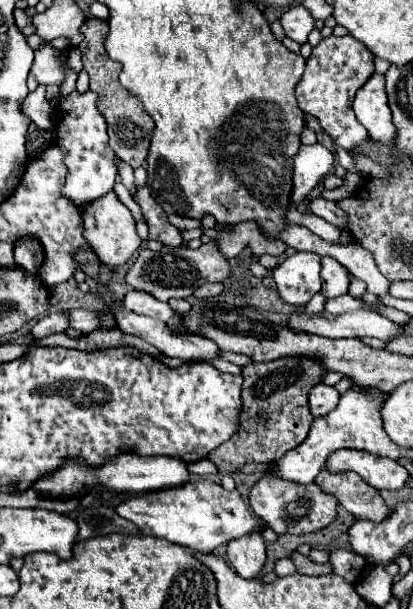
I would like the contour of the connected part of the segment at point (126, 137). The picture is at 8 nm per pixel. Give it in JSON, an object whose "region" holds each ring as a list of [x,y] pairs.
{"region":[[[90,17],[84,21],[82,29],[84,33],[84,41],[78,45],[78,49],[82,51],[82,63],[84,69],[90,75],[90,89],[98,95],[98,111],[102,113],[102,117],[108,123],[108,135],[110,135],[110,145],[114,149],[114,153],[128,165],[132,165],[134,169],[144,165],[146,155],[148,155],[148,147],[150,147],[150,139],[152,139],[152,117],[146,113],[144,105],[126,89],[120,85],[118,81],[118,73],[120,73],[120,63],[112,61],[104,49],[104,39],[108,33],[108,21],[104,19],[96,19]]]}

